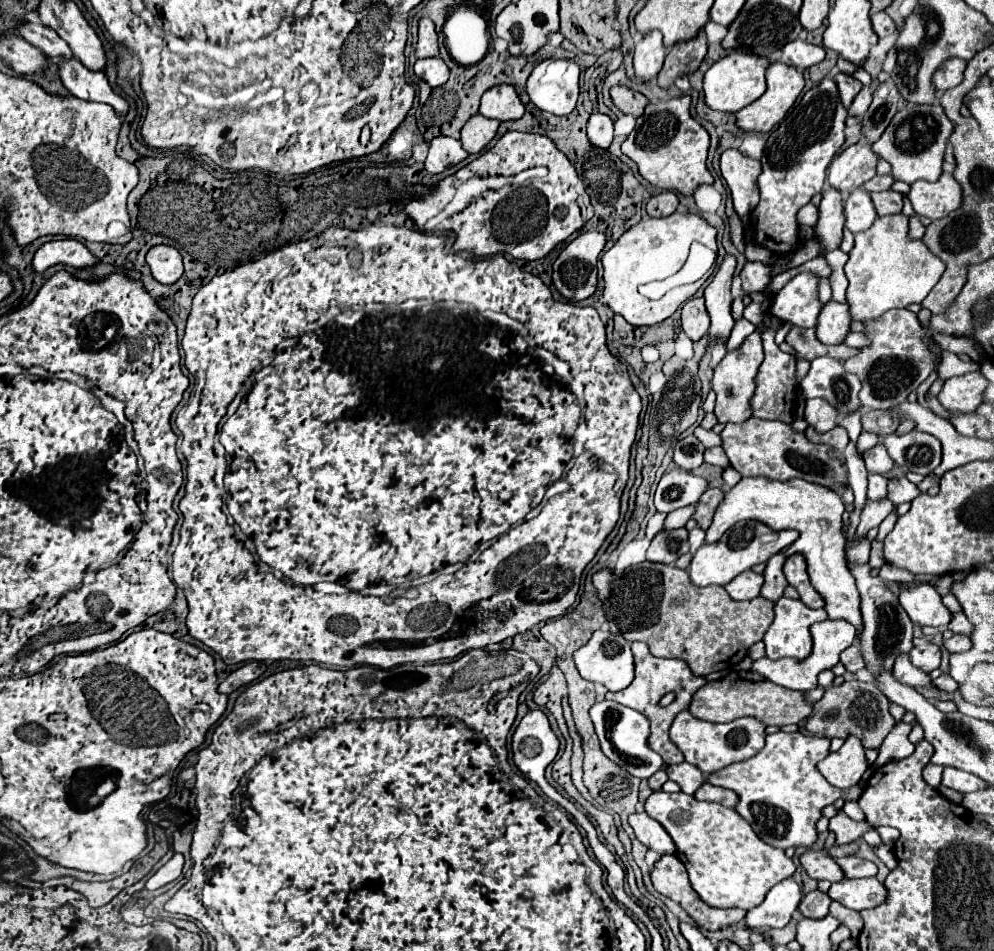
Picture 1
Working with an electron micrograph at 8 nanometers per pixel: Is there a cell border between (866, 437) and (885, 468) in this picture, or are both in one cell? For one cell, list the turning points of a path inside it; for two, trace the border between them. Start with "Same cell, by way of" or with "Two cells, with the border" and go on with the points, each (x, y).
Two cells, with the border (862, 457), (863, 454), (867, 452), (867, 450), (874, 448), (878, 443), (881, 442)

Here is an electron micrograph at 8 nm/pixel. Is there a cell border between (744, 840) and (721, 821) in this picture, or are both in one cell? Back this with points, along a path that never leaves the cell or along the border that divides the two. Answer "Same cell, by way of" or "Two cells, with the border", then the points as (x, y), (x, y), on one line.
Same cell, by way of (729, 833)

